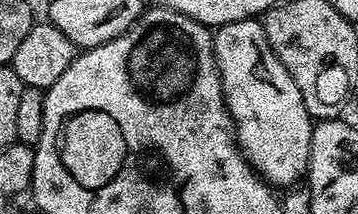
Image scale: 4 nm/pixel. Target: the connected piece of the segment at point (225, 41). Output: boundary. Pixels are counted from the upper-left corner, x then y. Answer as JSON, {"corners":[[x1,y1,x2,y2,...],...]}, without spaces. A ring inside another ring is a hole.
{"corners":[[261,19,217,25,214,32,214,53,218,73,222,79,226,109,234,120,236,139,242,155,254,171,275,189,285,190,297,185,301,181,298,179,301,176,303,179,307,175,310,166,310,147,315,121,304,106,304,98,300,98,300,90,296,90,296,82,292,82,292,74,288,74,288,70,284,70,284,62,276,58,268,42,268,34,264,34]]}

